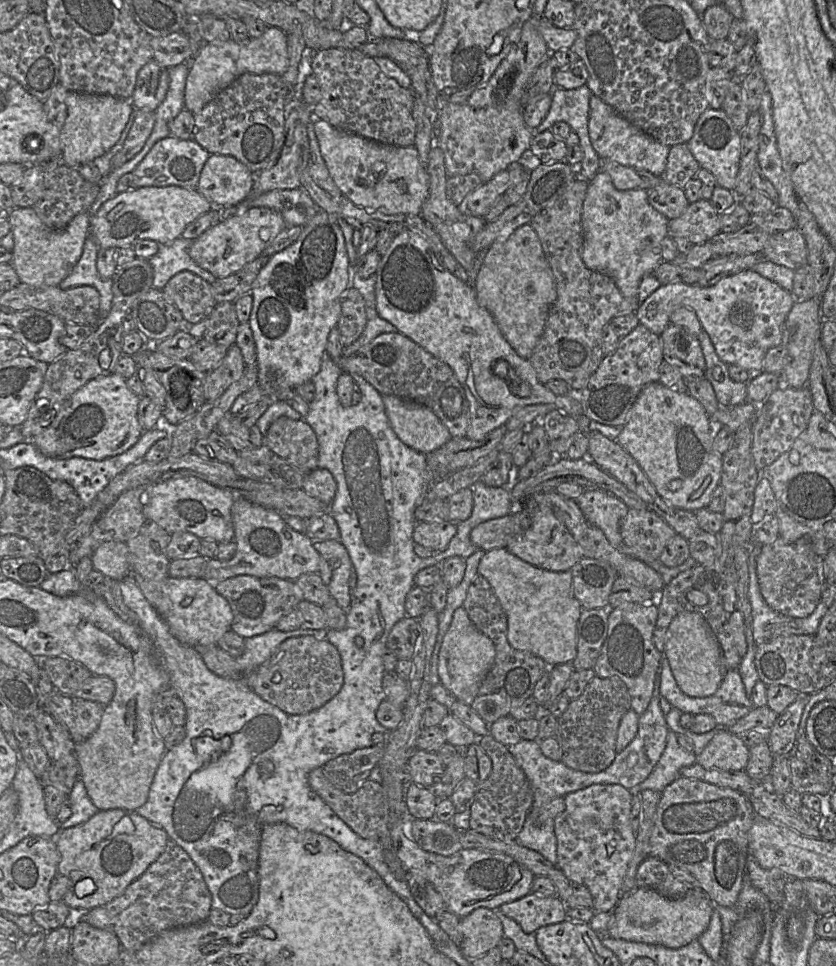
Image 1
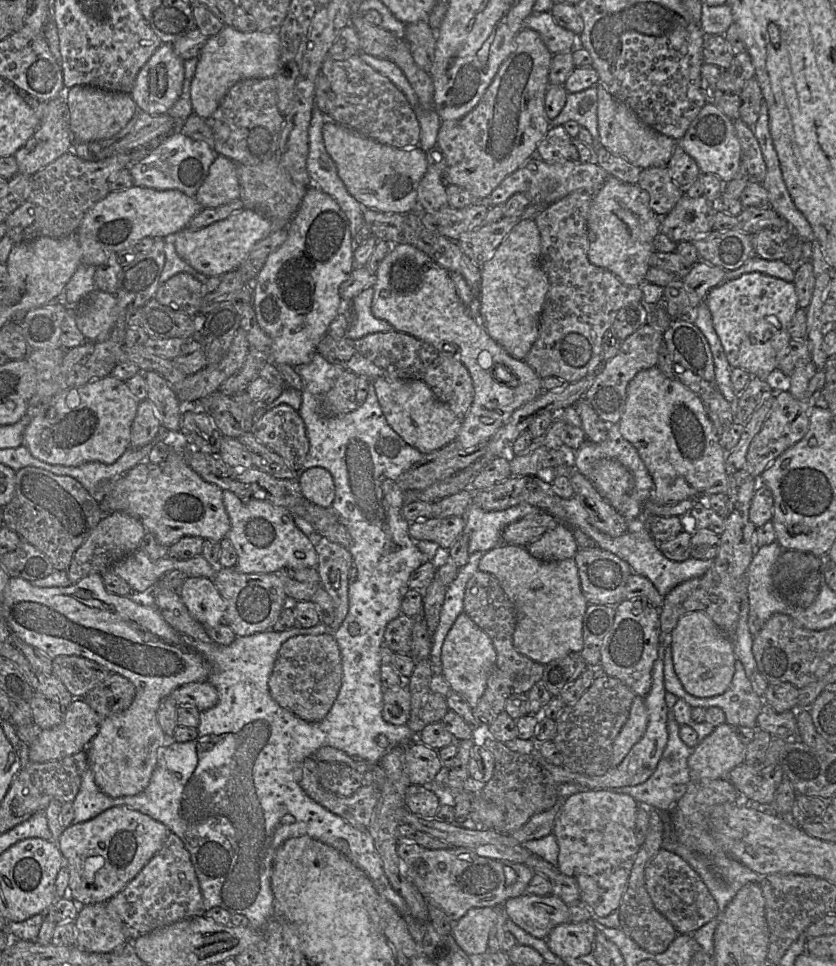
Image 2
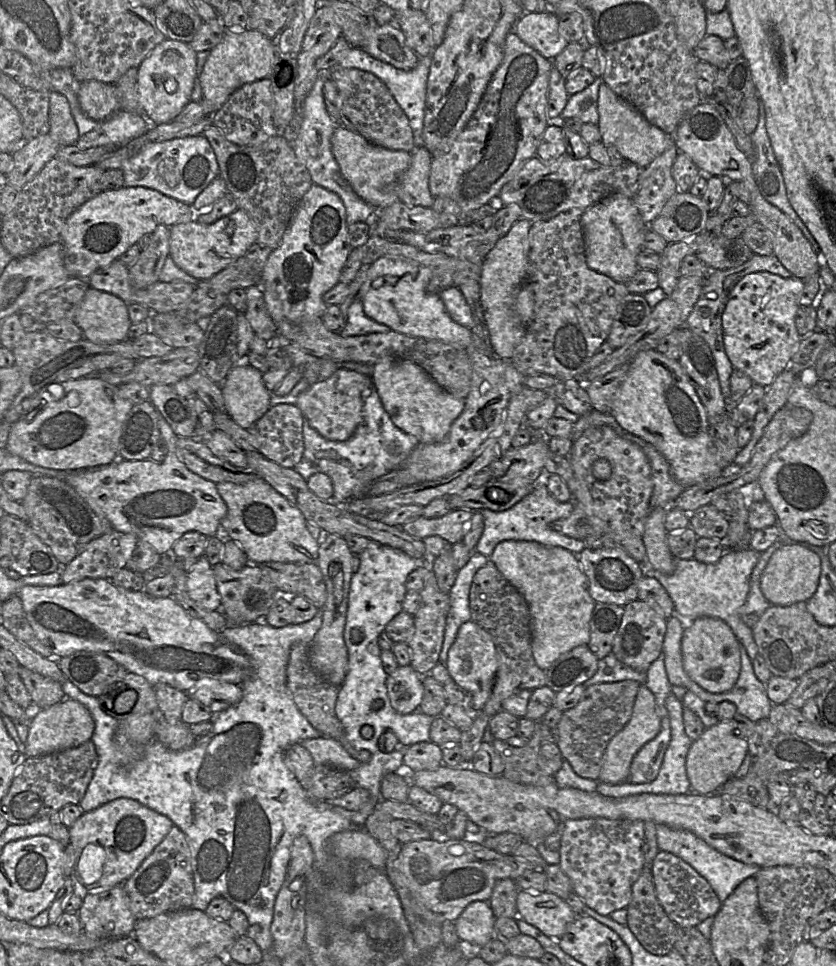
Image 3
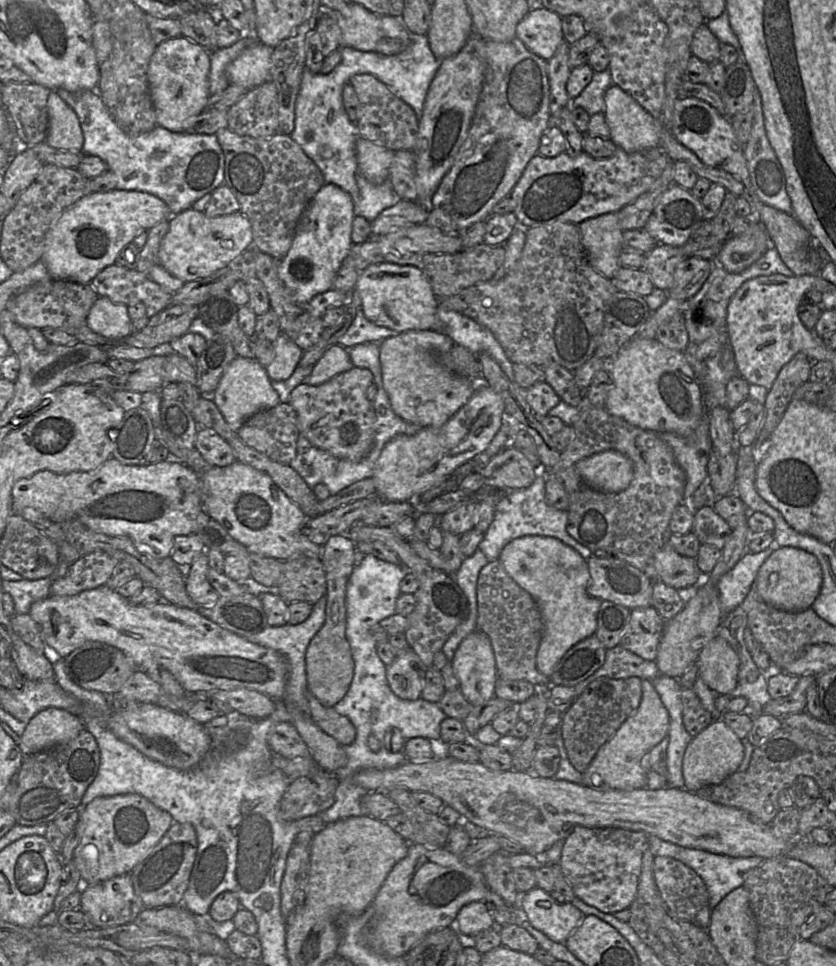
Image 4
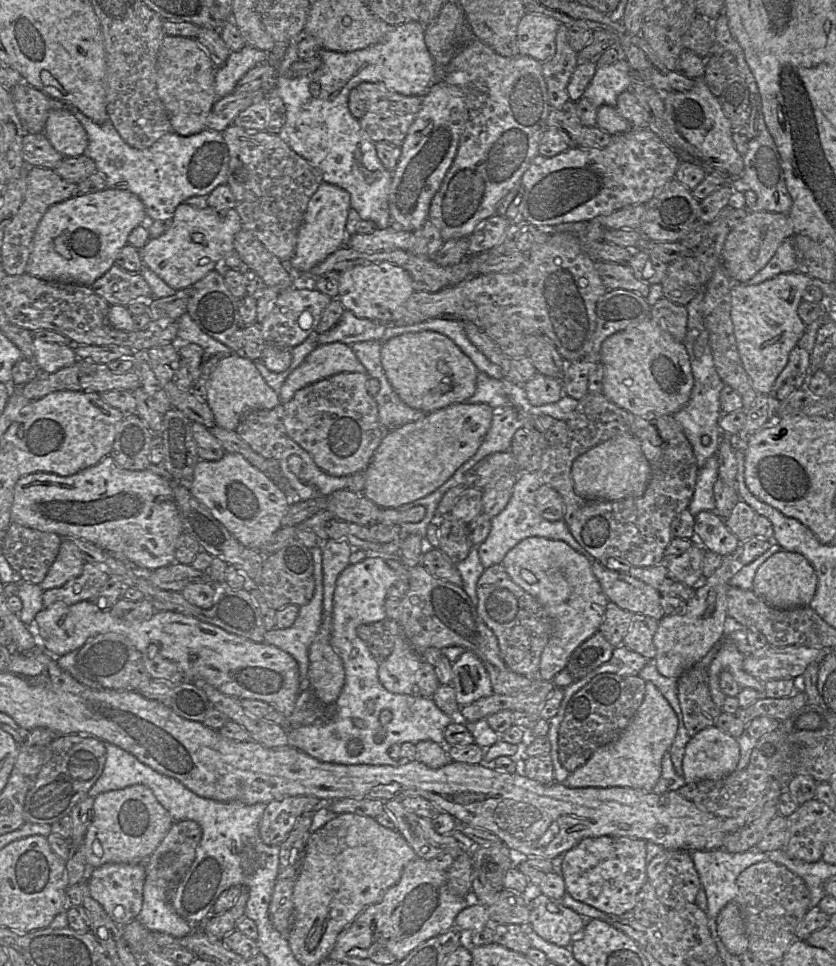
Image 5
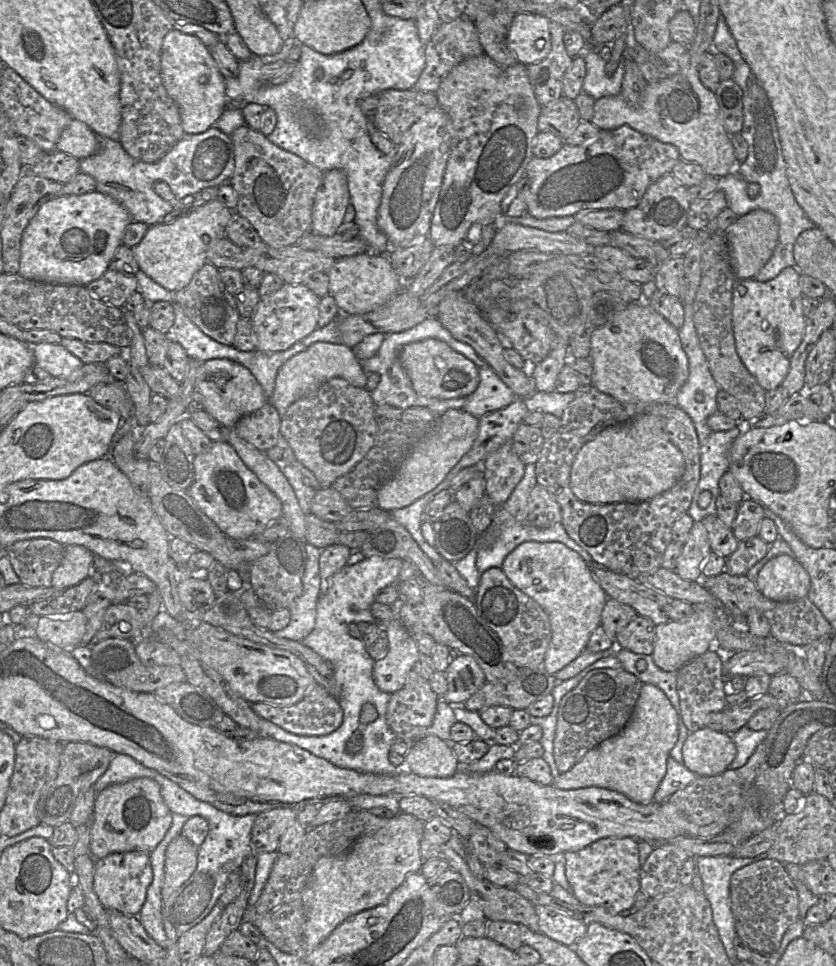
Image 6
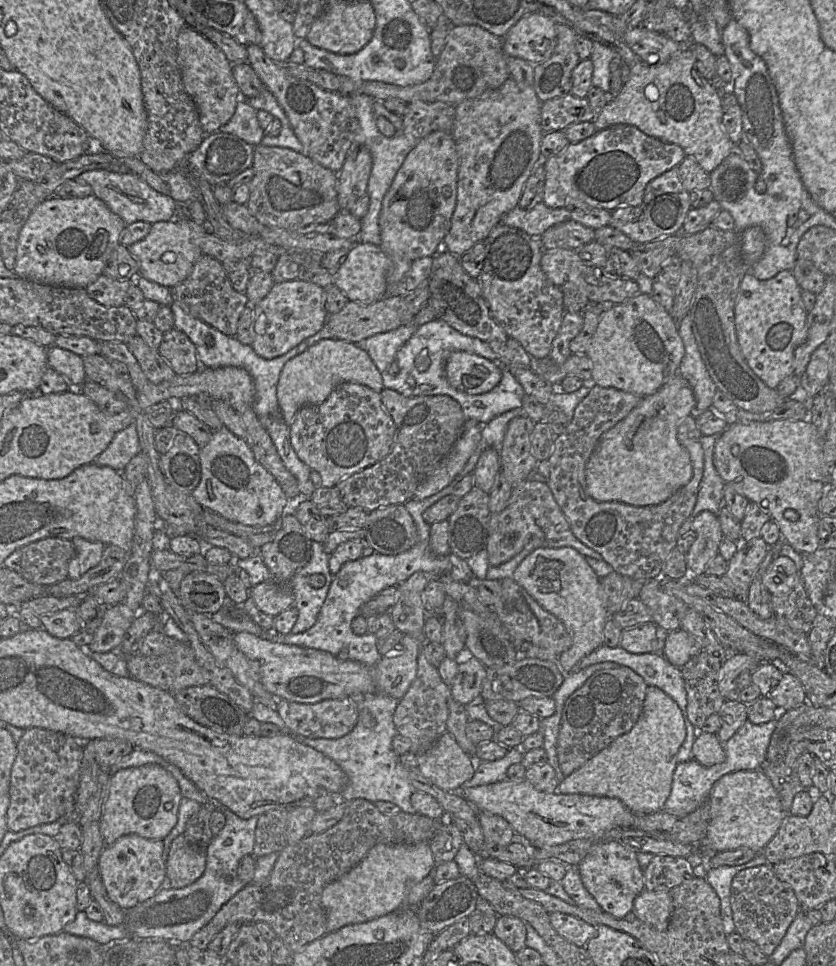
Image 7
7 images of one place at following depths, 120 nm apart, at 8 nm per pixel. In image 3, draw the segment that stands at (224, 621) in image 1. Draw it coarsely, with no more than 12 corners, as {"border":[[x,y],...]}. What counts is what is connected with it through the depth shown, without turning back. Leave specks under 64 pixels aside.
{"border":[[205,555],[186,573],[190,599],[221,611],[221,596]]}

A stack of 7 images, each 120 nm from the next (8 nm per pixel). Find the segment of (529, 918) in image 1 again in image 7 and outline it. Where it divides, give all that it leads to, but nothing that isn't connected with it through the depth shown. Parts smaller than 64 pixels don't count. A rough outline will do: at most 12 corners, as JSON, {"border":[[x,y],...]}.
{"border":[[552,912],[555,931],[578,947],[597,932],[596,926],[575,916]]}

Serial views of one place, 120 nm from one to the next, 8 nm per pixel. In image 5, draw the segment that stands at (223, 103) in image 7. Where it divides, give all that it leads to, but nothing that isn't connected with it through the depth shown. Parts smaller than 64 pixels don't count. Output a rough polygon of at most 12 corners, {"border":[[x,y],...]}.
{"border":[[165,35],[154,85],[172,132],[206,128],[216,101],[194,38]]}

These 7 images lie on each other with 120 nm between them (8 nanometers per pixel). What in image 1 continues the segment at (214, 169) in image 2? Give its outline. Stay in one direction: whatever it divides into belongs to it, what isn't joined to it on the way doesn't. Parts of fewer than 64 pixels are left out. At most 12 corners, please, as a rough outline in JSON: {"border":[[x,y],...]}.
{"border":[[212,154],[197,190],[213,207],[239,206],[255,176]]}

